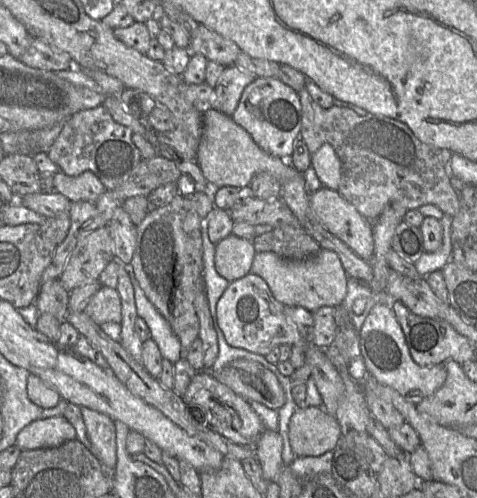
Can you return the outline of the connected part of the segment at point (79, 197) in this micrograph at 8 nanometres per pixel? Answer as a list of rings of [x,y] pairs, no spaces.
[[[60,170],[53,174],[53,190],[71,202],[93,201],[107,191],[100,179],[91,171],[69,176]]]

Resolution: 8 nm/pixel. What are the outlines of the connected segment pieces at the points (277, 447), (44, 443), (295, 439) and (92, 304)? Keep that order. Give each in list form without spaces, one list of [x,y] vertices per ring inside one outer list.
[[[264,430],[255,445],[256,458],[260,463],[264,478],[275,481],[282,466],[282,438],[277,431]]]
[[[63,416],[34,420],[17,435],[15,446],[23,449],[51,448],[76,438],[76,430]]]
[[[300,405],[289,421],[289,441],[295,457],[321,456],[335,450],[342,440],[336,416],[329,415],[321,406]]]
[[[101,286],[83,311],[98,325],[106,322],[120,324],[122,320],[120,295],[114,288]]]

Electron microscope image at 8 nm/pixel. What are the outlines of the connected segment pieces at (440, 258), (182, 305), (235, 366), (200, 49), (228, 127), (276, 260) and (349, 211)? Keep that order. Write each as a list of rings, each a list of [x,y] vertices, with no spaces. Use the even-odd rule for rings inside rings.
[[[443,214],[440,220],[443,227],[441,247],[433,253],[424,251],[420,258],[414,263],[414,267],[421,276],[426,277],[432,271],[442,270],[448,261],[453,261],[451,241],[453,218],[454,217],[450,215]]]
[[[180,193],[164,206],[151,208],[143,221],[136,226],[137,239],[133,258],[130,263],[141,289],[152,305],[169,322],[181,343],[181,357],[198,338],[200,322],[195,311],[194,300],[199,291],[204,290],[203,279],[203,241],[202,218],[192,206],[190,200]]]
[[[242,358],[236,359],[226,365],[222,370],[213,373],[213,376],[245,400],[254,400],[277,411],[285,403],[285,393],[277,377],[272,371],[258,362]]]
[[[199,24],[190,38],[188,48],[190,54],[201,54],[207,60],[217,62],[223,66],[231,66],[241,49],[231,40],[224,38],[217,32]]]
[[[209,109],[202,114],[203,133],[197,150],[197,163],[208,182],[218,187],[242,188],[250,185],[252,177],[258,172],[272,174],[280,184],[297,174],[297,170],[286,160],[262,150],[231,116],[215,109]]]
[[[323,248],[303,260],[285,259],[271,251],[257,252],[251,273],[267,283],[278,302],[285,306],[301,306],[311,312],[323,306],[339,306],[347,292],[347,274],[339,256],[334,251]]]
[[[322,186],[309,193],[312,211],[322,225],[357,256],[368,261],[374,252],[373,223],[362,216],[337,190]]]

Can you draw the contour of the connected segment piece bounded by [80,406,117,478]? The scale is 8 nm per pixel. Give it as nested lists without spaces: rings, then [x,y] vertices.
[[[81,406],[90,451],[101,462],[105,474],[113,478],[116,466],[116,428],[107,415]]]

